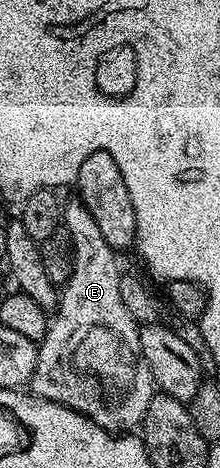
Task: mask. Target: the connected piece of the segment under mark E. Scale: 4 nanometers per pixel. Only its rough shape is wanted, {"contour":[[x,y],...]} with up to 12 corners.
{"contour":[[80,198],[71,270],[31,391],[104,431],[140,428],[155,384],[119,255]]}

